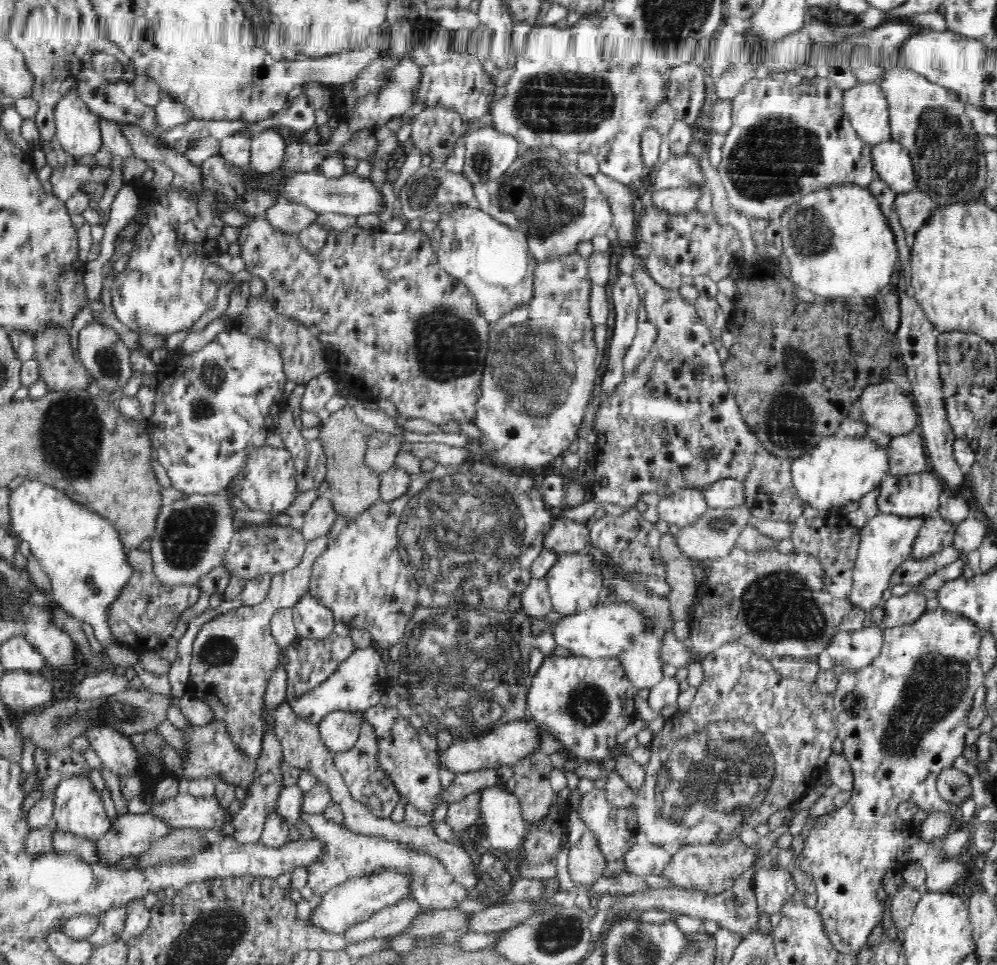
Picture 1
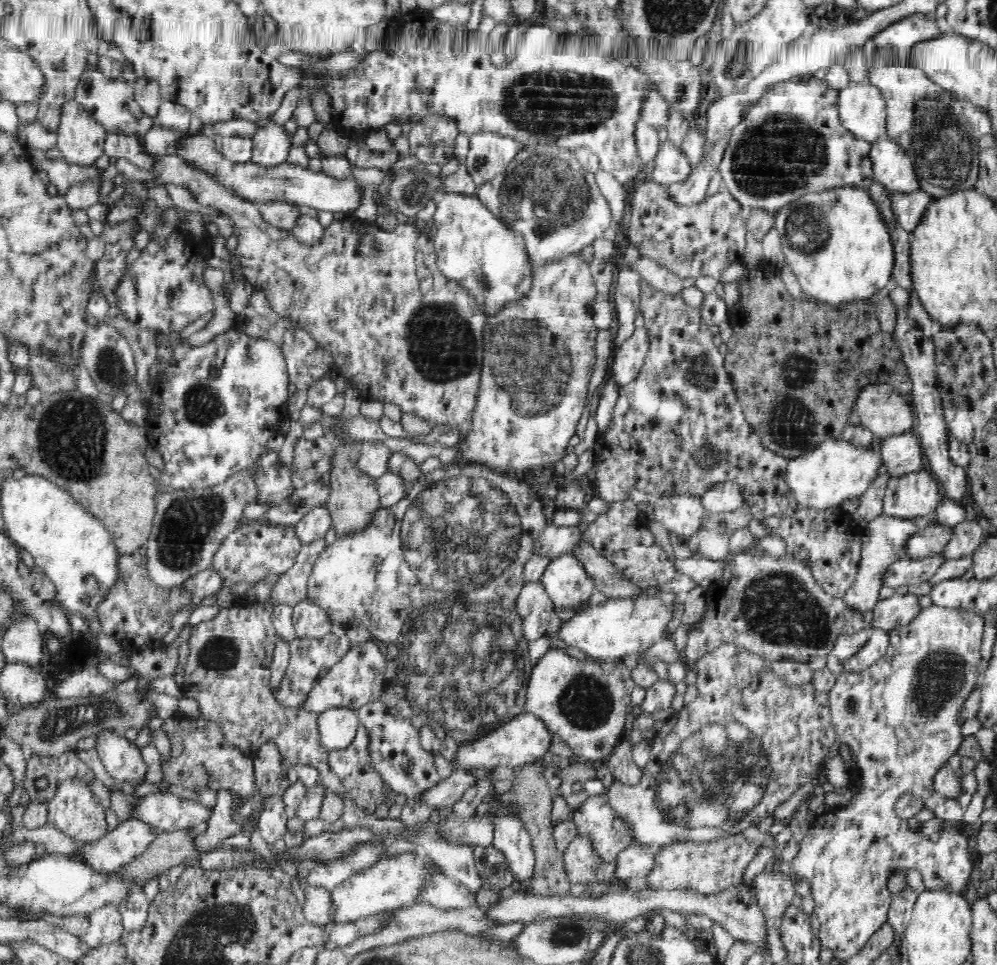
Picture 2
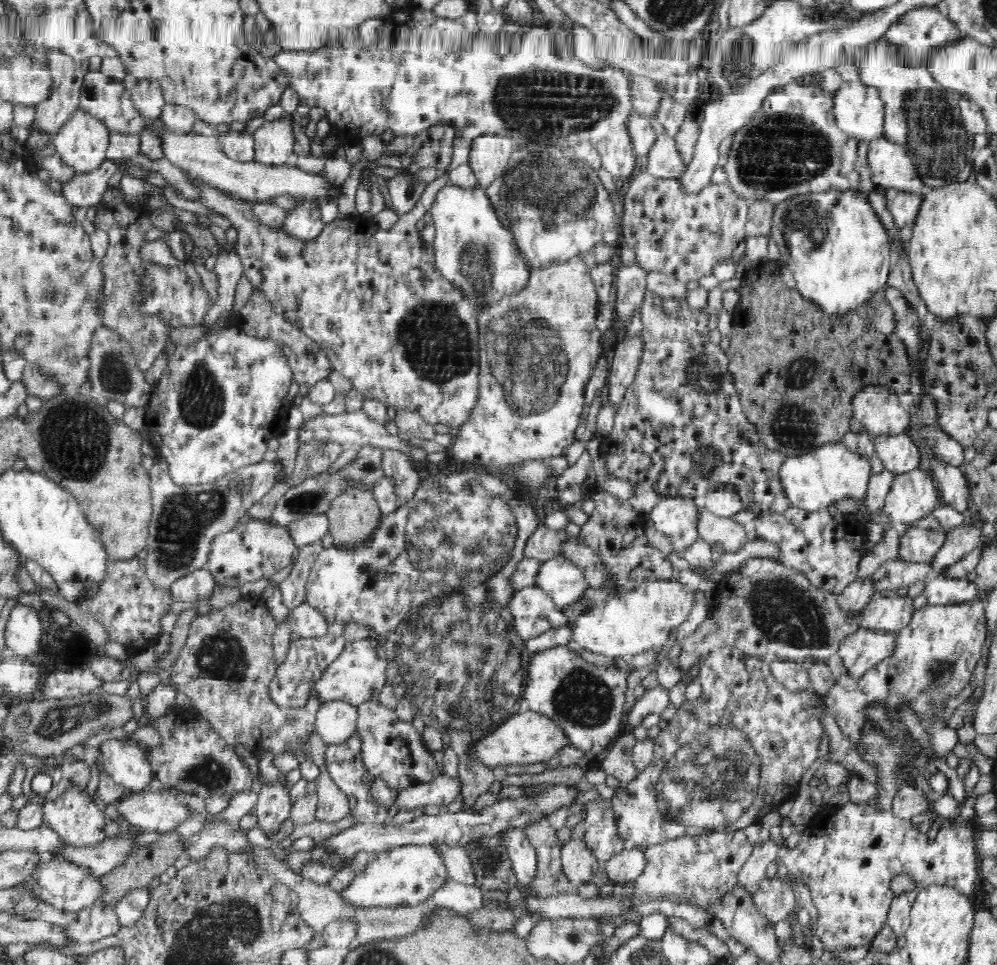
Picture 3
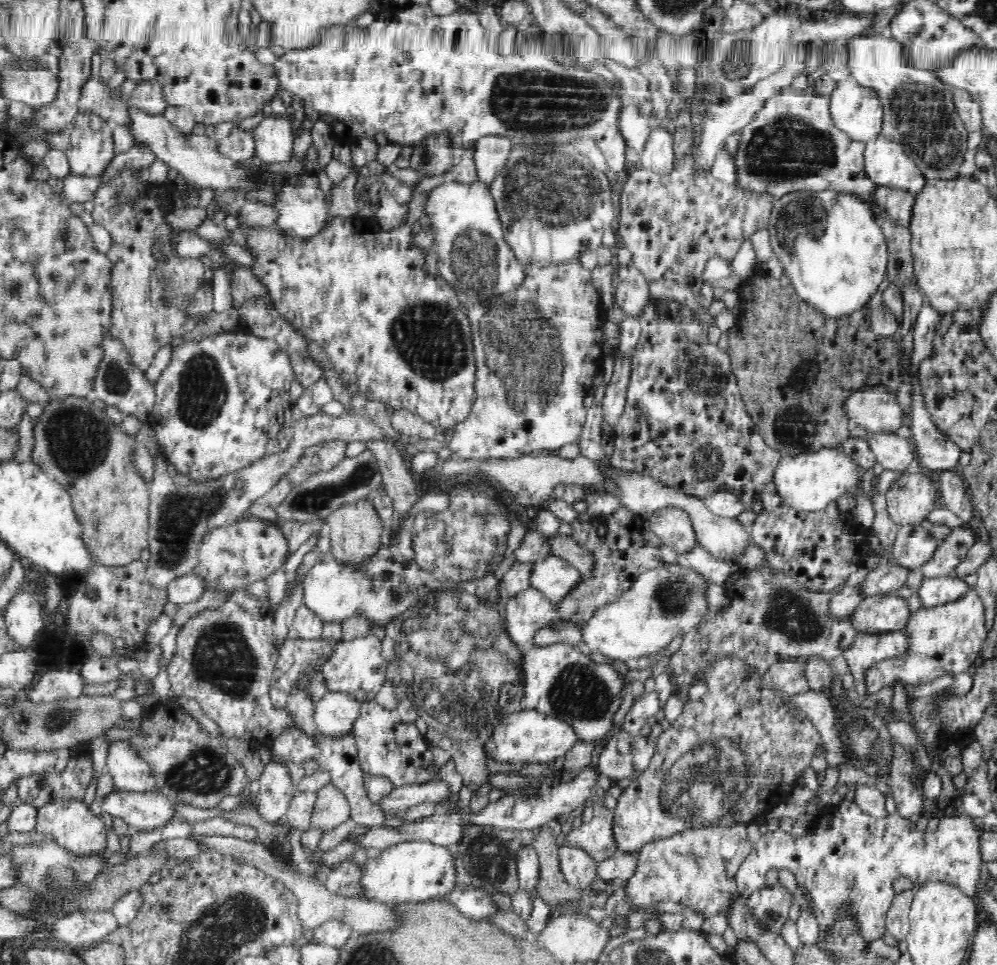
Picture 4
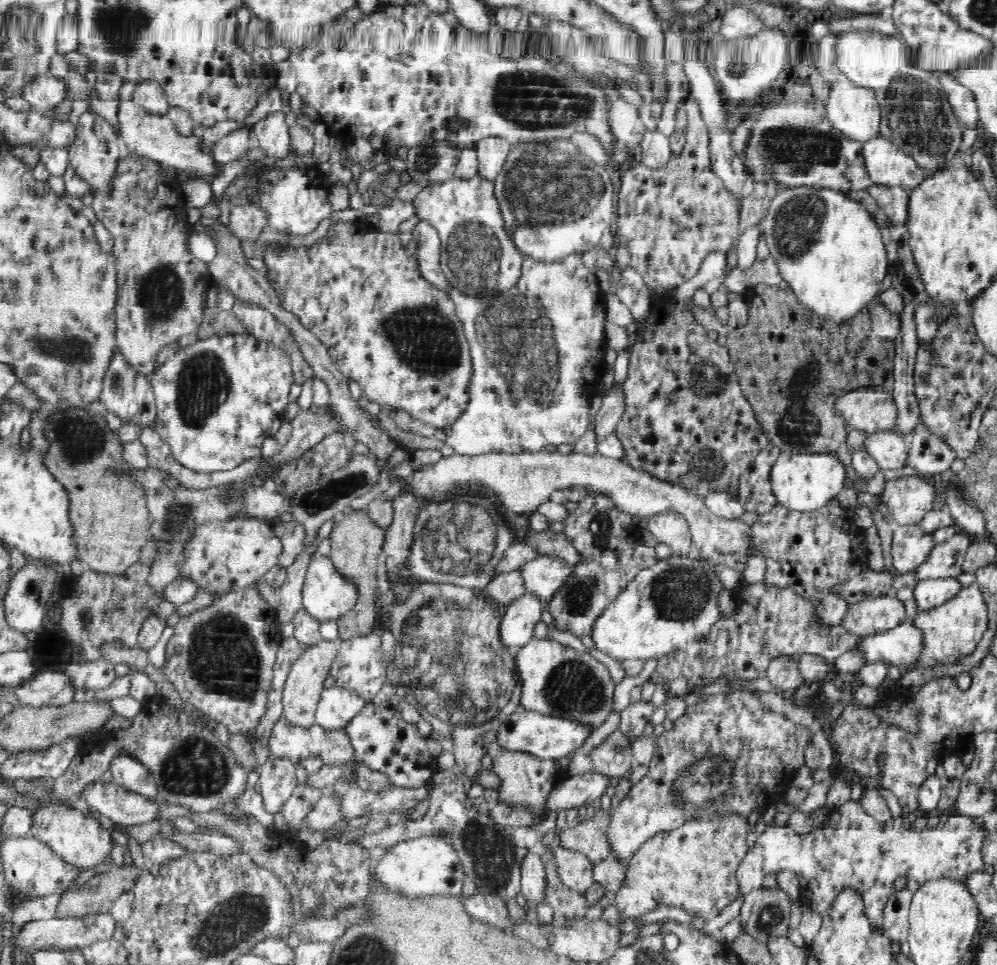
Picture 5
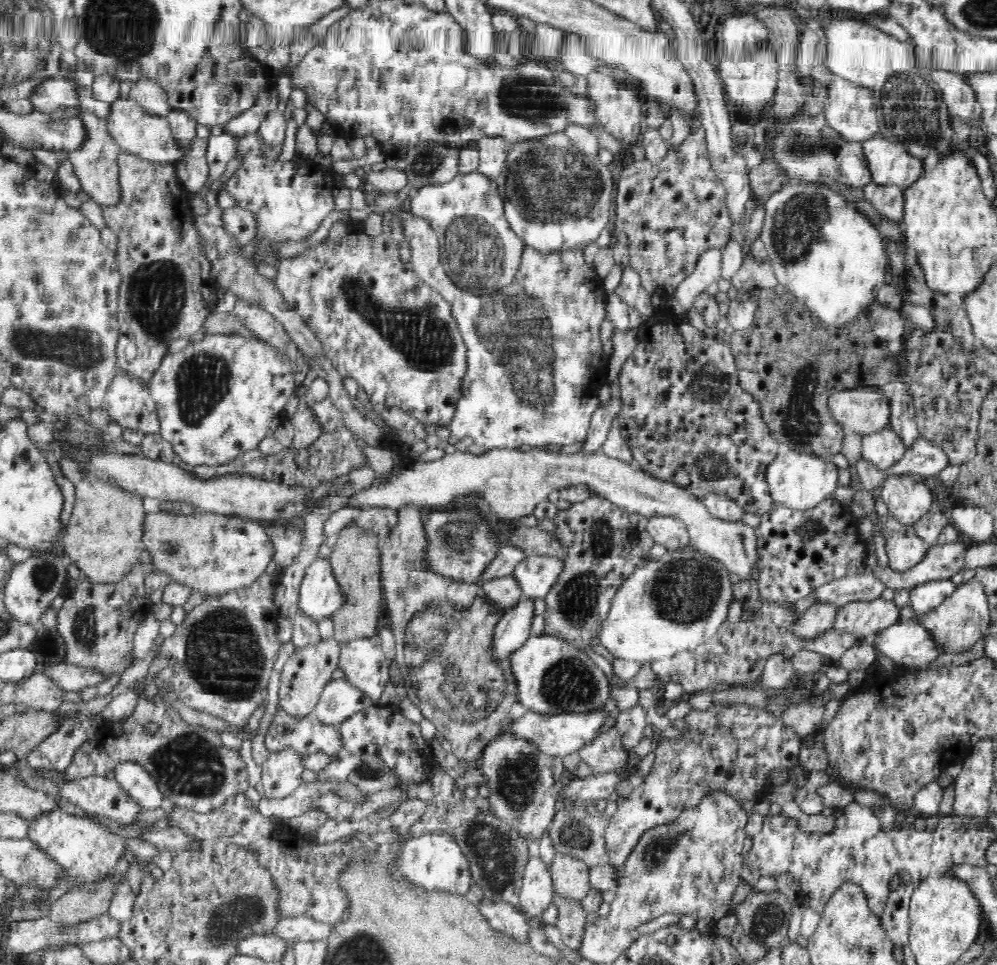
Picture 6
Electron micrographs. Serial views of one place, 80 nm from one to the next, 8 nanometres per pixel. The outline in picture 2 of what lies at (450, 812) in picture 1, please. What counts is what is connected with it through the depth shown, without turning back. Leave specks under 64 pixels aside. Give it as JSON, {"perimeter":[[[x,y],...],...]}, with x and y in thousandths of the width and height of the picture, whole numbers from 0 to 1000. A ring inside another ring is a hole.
{"perimeter":[[[472,796],[468,799],[468,803],[476,808],[465,821],[463,827],[453,835],[453,841],[457,845],[473,846],[477,842],[478,835],[482,832],[483,828],[494,821],[494,810],[497,808],[494,799],[490,796]]]}

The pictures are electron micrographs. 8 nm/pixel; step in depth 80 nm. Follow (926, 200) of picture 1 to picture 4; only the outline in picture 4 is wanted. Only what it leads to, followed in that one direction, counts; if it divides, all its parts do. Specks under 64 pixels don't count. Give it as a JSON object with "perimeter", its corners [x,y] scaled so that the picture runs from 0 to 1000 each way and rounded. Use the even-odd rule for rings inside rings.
{"perimeter":[[[880,193],[876,197],[877,207],[886,217],[886,224],[901,234],[912,234],[915,226],[916,201],[892,193]]]}

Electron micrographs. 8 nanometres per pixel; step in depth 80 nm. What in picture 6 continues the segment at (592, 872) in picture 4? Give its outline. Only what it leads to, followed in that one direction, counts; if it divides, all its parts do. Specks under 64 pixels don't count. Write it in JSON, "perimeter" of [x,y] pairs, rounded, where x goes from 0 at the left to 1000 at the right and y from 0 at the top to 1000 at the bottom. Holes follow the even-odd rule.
{"perimeter":[[[558,885],[550,901],[555,915],[555,926],[562,932],[583,936],[593,922],[591,898],[573,887]]]}

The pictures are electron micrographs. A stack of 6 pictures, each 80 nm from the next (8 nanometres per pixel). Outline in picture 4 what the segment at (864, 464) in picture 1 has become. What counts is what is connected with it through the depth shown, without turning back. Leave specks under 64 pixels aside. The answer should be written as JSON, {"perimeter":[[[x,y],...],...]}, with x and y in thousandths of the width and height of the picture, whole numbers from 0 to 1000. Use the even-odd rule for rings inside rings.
{"perimeter":[[[827,465],[813,470],[784,470],[775,489],[775,502],[778,504],[782,522],[798,527],[800,531],[818,531],[828,526],[830,521],[840,519],[845,512],[857,512],[859,523],[855,528],[861,544],[874,549],[879,537],[876,520],[869,513],[869,506],[864,505],[863,486],[855,480],[851,472],[839,465]]]}

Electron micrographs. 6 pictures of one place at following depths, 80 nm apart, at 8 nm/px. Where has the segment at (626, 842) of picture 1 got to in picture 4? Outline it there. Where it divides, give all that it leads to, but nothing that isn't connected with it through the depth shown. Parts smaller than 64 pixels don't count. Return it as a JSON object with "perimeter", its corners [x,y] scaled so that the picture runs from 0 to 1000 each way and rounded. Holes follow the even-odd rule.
{"perimeter":[[[596,835],[596,848],[581,857],[573,857],[566,875],[584,880],[597,894],[612,889],[619,877],[614,870],[614,840],[606,835]],[[610,854],[610,860],[608,860]]]}

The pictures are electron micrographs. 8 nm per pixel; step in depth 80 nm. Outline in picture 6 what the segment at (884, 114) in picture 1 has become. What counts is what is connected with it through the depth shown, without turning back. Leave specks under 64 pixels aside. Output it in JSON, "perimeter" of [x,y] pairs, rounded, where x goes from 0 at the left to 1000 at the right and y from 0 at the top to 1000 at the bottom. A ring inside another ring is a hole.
{"perimeter":[[[837,82],[830,89],[830,99],[825,109],[824,117],[827,127],[847,145],[866,148],[868,145],[882,140],[880,122],[883,113],[872,91],[859,89],[853,84]]]}

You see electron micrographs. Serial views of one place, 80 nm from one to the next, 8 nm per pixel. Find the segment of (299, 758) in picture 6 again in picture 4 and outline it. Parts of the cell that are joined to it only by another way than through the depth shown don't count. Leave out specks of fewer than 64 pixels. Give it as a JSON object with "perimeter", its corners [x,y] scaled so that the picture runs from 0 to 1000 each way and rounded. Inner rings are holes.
{"perimeter":[[[269,789],[260,804],[259,842],[267,852],[276,854],[288,840],[297,816],[289,793]]]}

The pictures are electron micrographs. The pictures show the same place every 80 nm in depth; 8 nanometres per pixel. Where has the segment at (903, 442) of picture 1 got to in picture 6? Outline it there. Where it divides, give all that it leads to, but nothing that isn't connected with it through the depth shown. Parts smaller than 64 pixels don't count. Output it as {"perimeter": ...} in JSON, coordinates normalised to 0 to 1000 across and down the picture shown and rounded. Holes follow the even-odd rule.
{"perimeter":[[[893,441],[866,454],[864,475],[883,487],[897,483],[909,468],[905,456]]]}

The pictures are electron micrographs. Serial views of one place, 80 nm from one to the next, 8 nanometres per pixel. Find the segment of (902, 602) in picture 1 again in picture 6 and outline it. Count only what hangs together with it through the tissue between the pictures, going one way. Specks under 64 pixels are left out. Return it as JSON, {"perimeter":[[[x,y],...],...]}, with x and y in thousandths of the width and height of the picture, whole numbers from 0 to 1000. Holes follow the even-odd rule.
{"perimeter":[[[878,620],[872,623],[855,623],[839,633],[836,653],[853,656],[859,661],[873,662],[886,651],[901,645],[903,629],[896,622]]]}

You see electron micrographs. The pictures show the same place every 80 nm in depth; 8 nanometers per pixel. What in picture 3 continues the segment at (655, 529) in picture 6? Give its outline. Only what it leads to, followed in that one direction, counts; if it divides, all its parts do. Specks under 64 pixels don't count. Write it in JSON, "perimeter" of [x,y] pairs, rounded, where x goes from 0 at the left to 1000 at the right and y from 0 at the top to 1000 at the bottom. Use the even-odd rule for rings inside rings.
{"perimeter":[[[670,515],[650,533],[660,551],[664,551],[674,568],[685,575],[694,564],[700,562],[699,528],[696,517]]]}

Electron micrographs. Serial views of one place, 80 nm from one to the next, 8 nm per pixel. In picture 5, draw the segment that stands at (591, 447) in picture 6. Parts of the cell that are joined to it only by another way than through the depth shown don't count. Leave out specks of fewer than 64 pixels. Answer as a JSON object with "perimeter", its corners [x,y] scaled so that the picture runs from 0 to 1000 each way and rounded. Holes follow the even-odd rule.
{"perimeter":[[[617,398],[605,407],[603,420],[595,431],[596,451],[600,459],[605,458],[619,446],[619,439],[627,427],[627,412],[623,398]]]}

